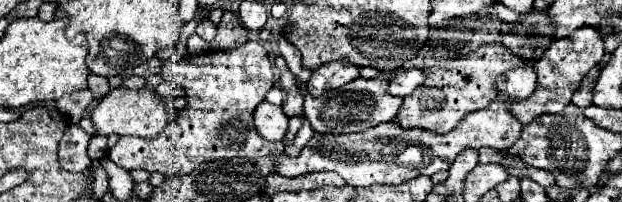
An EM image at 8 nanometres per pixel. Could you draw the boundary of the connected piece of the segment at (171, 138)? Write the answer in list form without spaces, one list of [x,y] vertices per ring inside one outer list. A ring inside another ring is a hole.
[[[247,41],[241,47],[227,51],[191,55],[181,61],[167,59],[161,75],[167,85],[187,89],[187,107],[177,113],[173,123],[151,139],[121,137],[117,145],[109,149],[109,159],[115,165],[127,171],[145,169],[159,171],[165,177],[177,177],[191,173],[205,161],[231,157],[257,159],[283,151],[283,143],[261,139],[253,127],[253,109],[265,99],[275,81],[269,55],[259,41]]]

